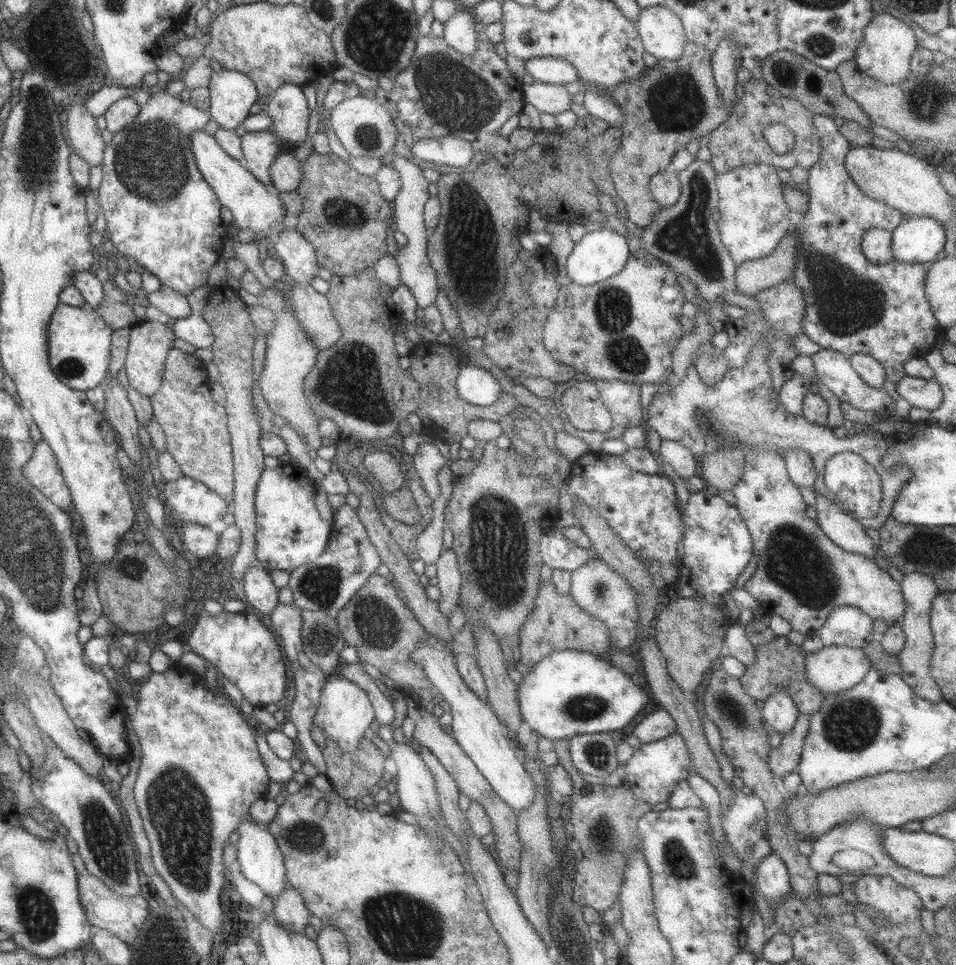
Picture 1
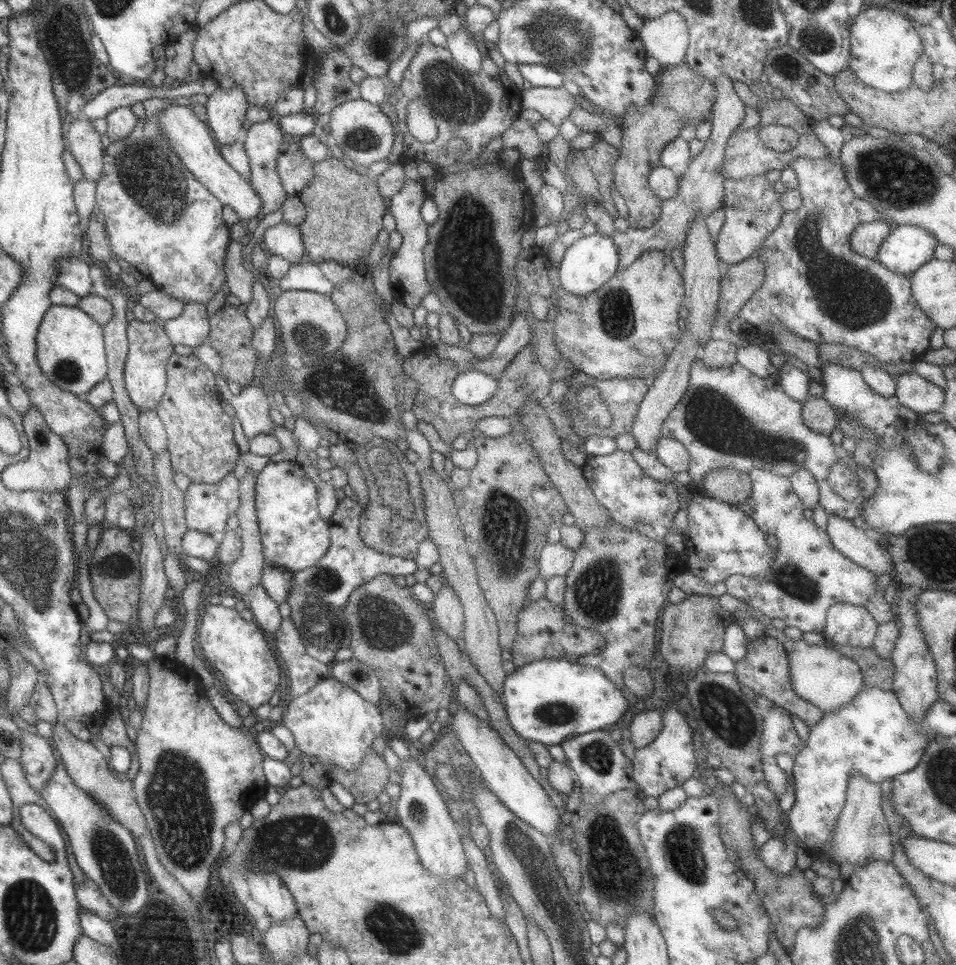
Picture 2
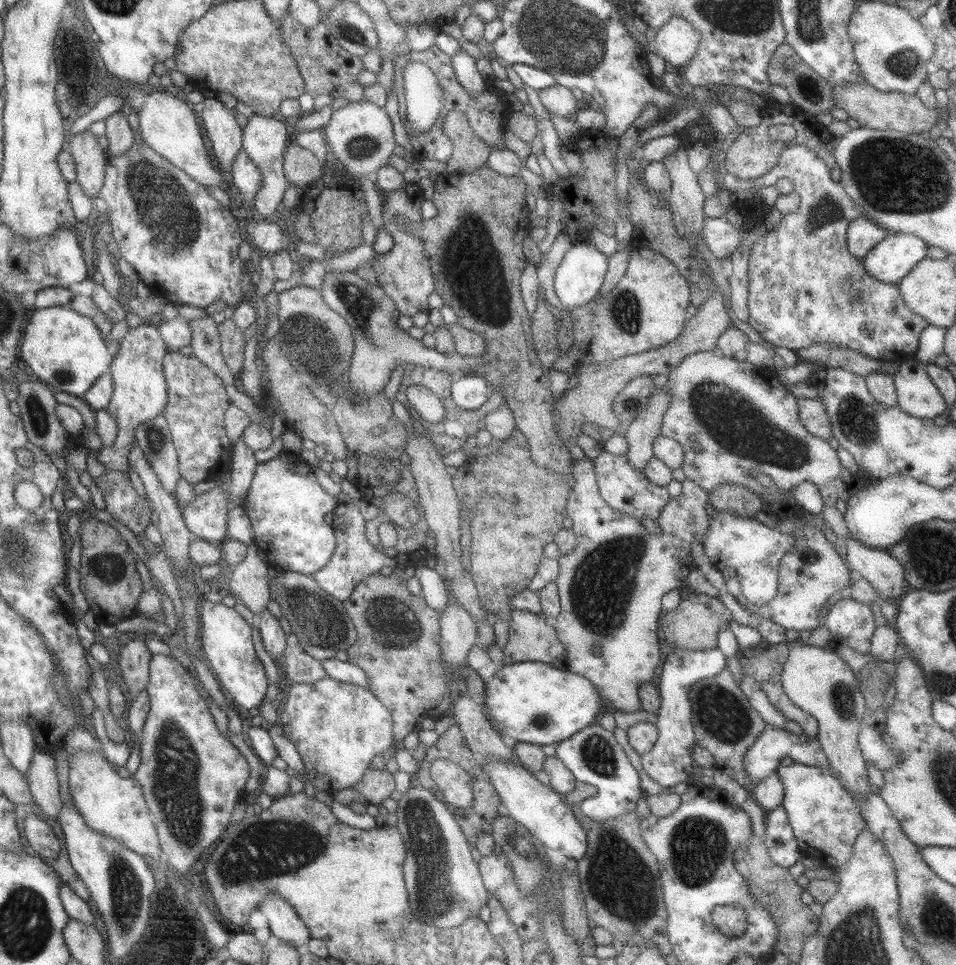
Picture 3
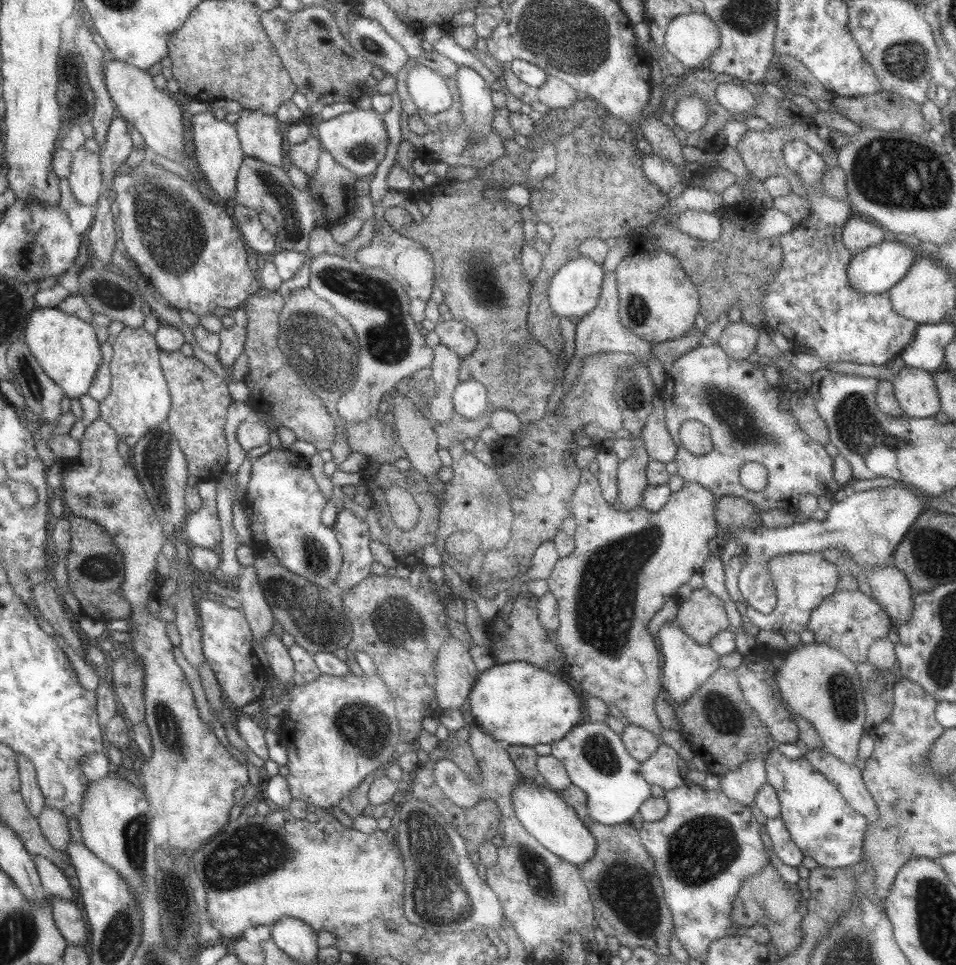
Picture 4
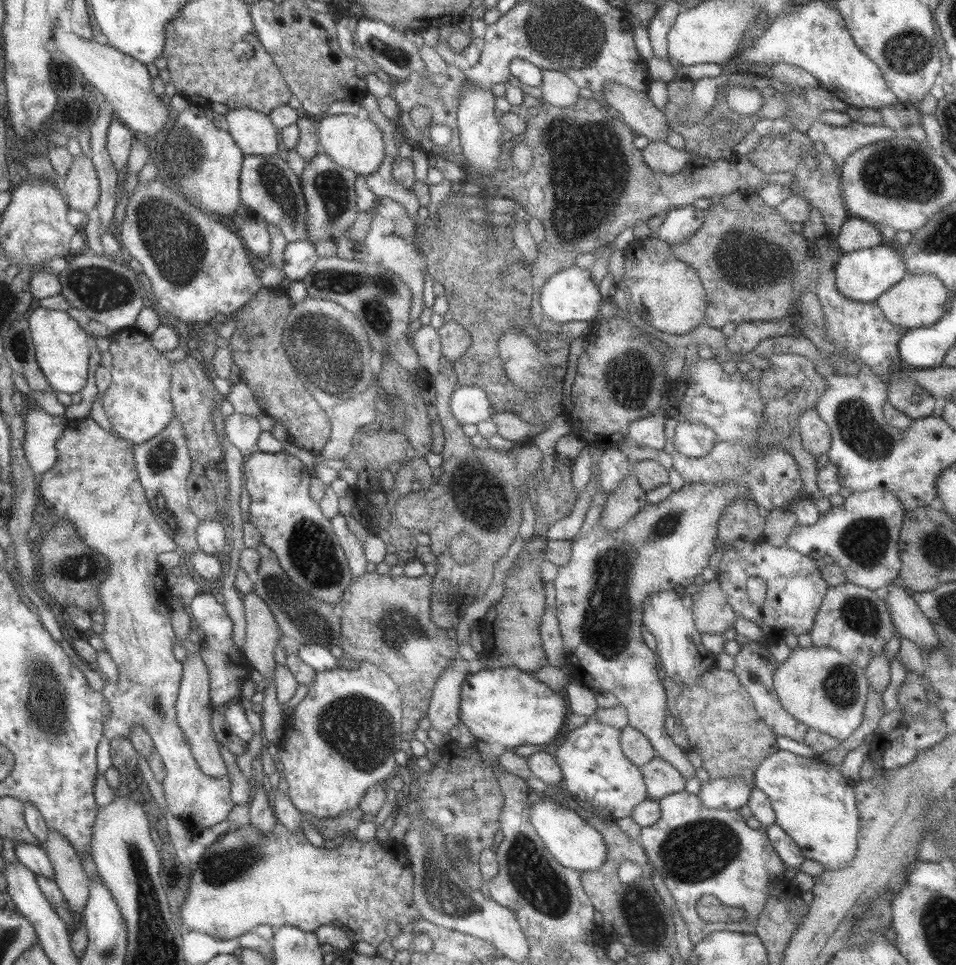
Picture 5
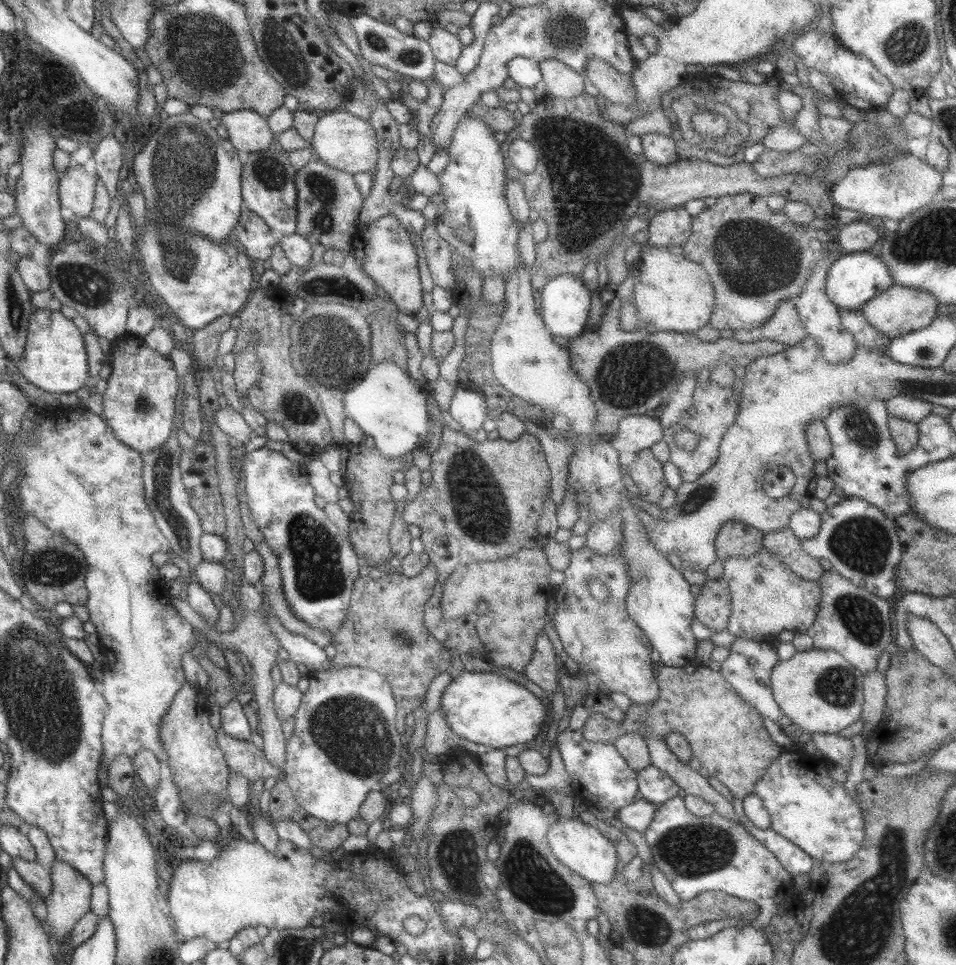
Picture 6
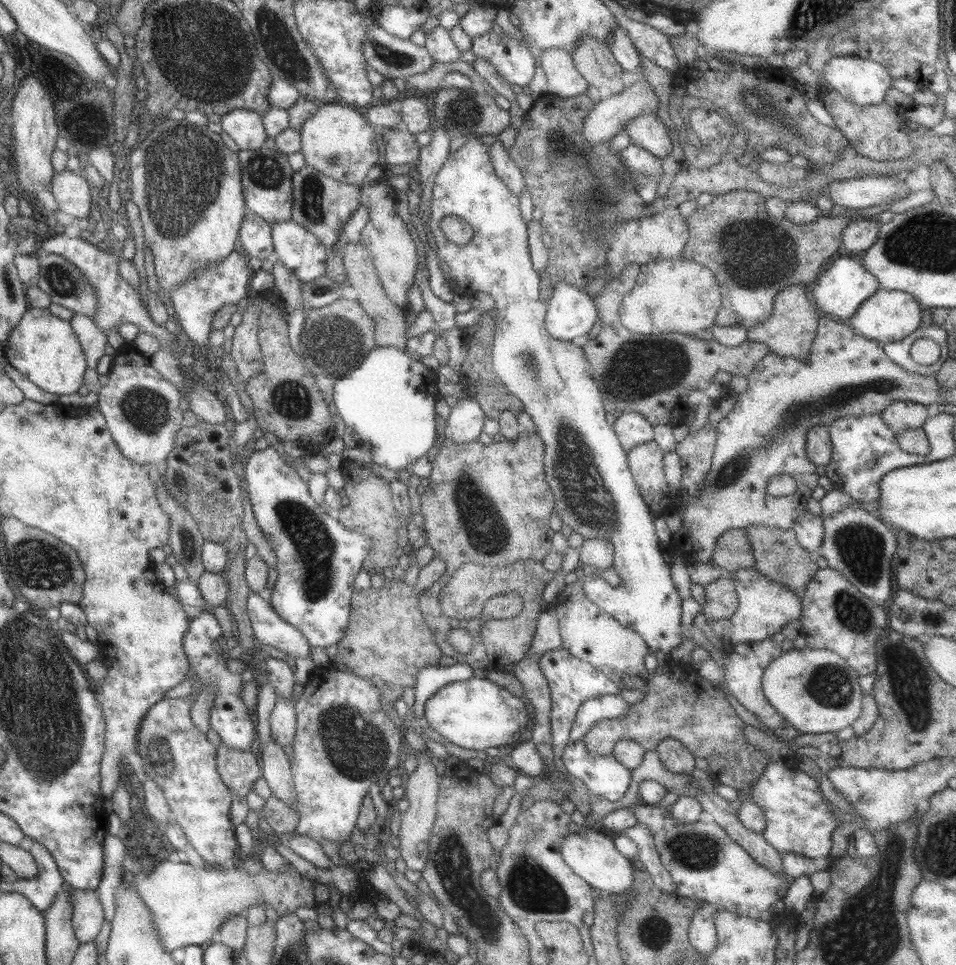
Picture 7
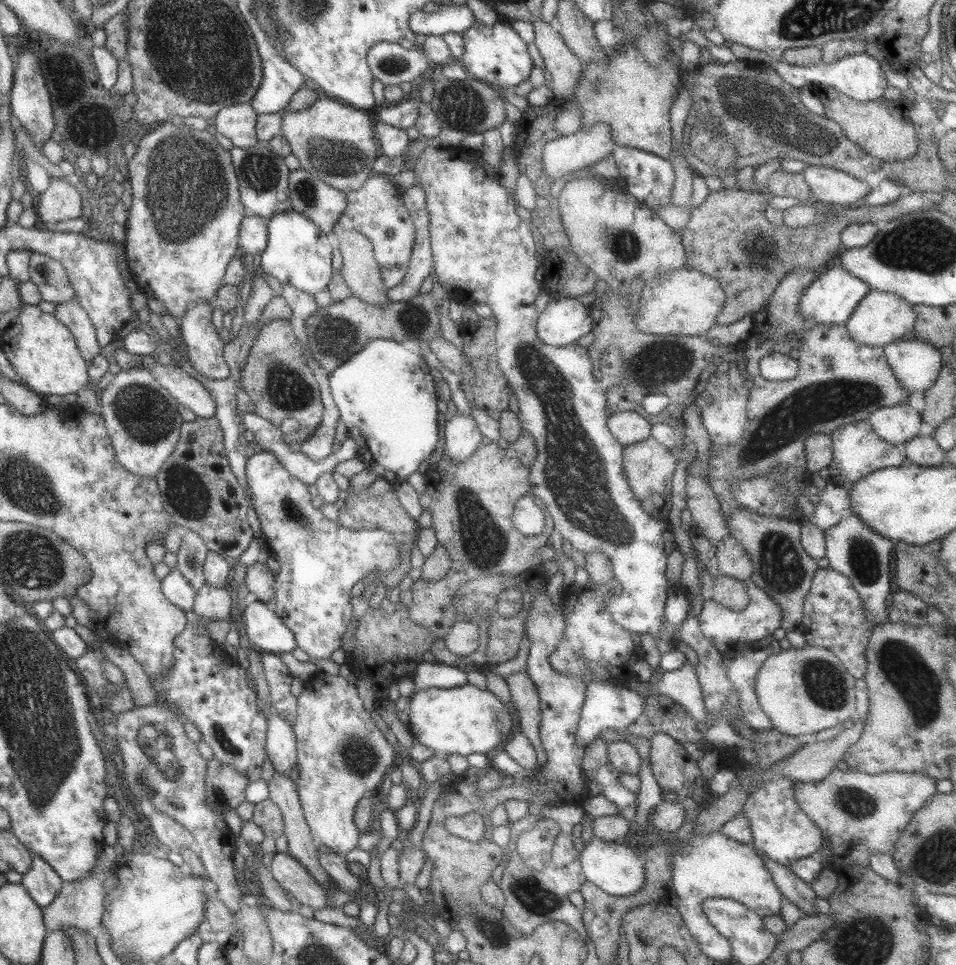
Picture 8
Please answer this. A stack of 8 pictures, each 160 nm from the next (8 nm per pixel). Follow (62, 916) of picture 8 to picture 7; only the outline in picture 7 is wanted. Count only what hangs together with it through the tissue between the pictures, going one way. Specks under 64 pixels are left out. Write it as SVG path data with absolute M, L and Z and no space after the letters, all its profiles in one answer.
M73 890L73 894L70 895L70 907L70 919L75 938L80 944L93 941L100 928L104 925L102 906L98 901L98 896L95 895L95 891Z

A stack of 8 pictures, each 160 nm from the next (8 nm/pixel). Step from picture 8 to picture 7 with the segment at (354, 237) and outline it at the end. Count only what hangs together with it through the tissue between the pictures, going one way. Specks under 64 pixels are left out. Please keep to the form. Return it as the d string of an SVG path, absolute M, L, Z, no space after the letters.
M359 242L349 243L341 248L340 253L346 274L346 282L348 282L350 288L353 288L356 301L375 323L375 346L389 346L397 348L401 352L406 352L407 339L405 339L406 323L404 322L404 311L386 297L367 249Z

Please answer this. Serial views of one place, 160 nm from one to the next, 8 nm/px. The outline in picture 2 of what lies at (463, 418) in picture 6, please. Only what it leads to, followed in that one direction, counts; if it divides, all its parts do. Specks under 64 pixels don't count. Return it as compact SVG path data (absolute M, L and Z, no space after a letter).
M477 370L458 373L451 384L450 393L463 405L475 407L497 392L497 378L489 377Z

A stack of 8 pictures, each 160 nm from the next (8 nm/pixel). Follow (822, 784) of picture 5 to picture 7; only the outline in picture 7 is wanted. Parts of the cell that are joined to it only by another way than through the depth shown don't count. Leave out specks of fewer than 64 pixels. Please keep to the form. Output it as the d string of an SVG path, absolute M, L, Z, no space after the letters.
M795 758L767 764L757 777L749 797L765 815L761 837L779 855L794 853L809 859L827 857L832 846L832 832L841 822L833 819L831 811L823 803L815 779L796 767Z

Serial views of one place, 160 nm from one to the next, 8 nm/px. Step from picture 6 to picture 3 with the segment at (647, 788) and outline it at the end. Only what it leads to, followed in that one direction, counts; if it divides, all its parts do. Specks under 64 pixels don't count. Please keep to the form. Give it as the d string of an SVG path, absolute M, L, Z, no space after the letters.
M673 648L666 655L661 666L659 676L659 698L660 709L656 715L655 726L658 730L658 737L653 746L640 755L640 762L643 772L657 782L659 786L671 788L679 782L685 782L691 768L693 759L691 751L687 748L694 746L694 730L691 718L691 707L689 702L689 689L694 682L701 678L715 676L719 674L725 666L726 656L717 648L707 650L683 650Z

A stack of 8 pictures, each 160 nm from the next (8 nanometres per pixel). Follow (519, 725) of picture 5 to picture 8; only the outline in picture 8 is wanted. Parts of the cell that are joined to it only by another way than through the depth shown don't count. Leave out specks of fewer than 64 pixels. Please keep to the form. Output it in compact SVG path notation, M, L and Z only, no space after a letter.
M472 684L453 688L426 688L414 691L408 706L408 728L419 744L431 748L436 756L459 754L466 757L472 752L489 755L493 747L506 740L511 732L511 715L507 704L501 703L487 689L479 690Z

